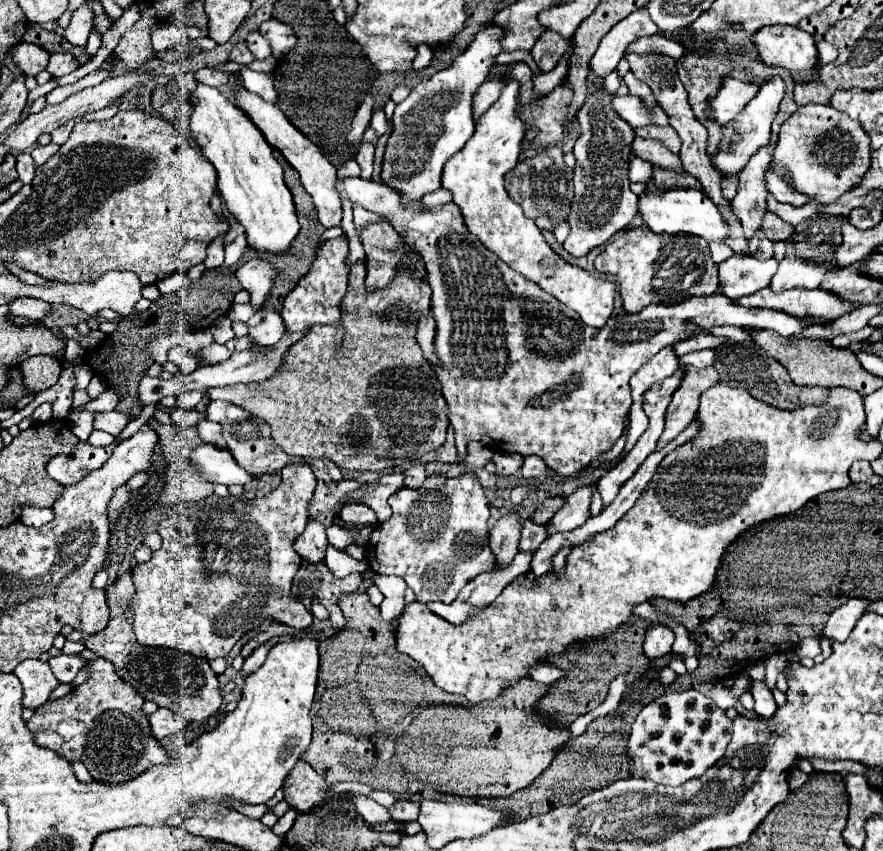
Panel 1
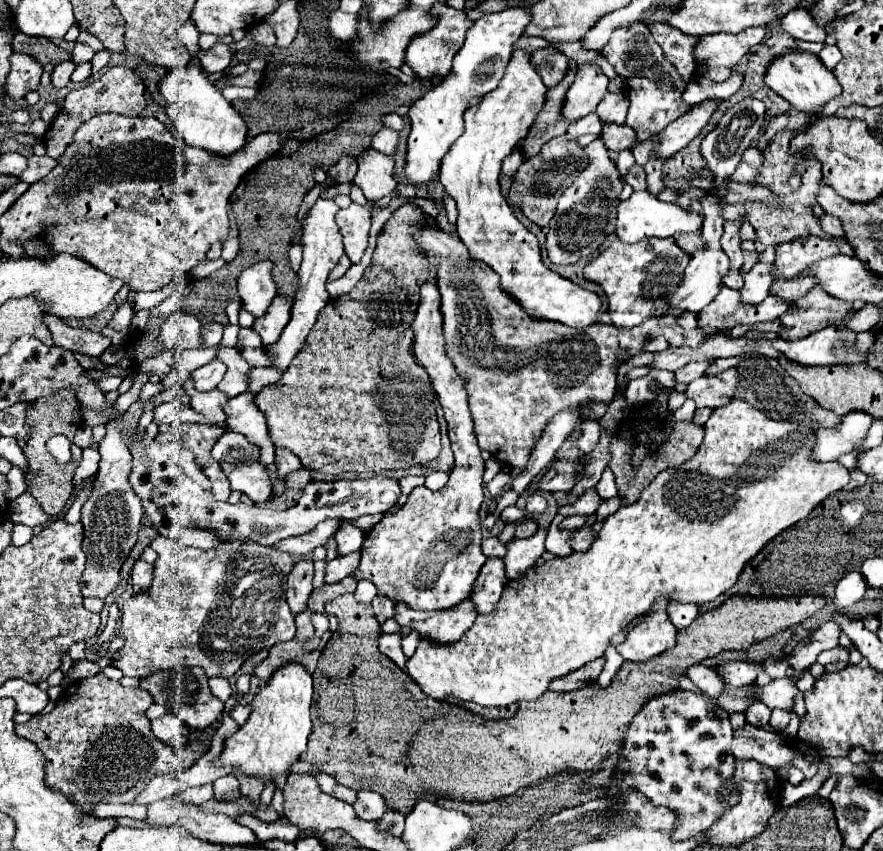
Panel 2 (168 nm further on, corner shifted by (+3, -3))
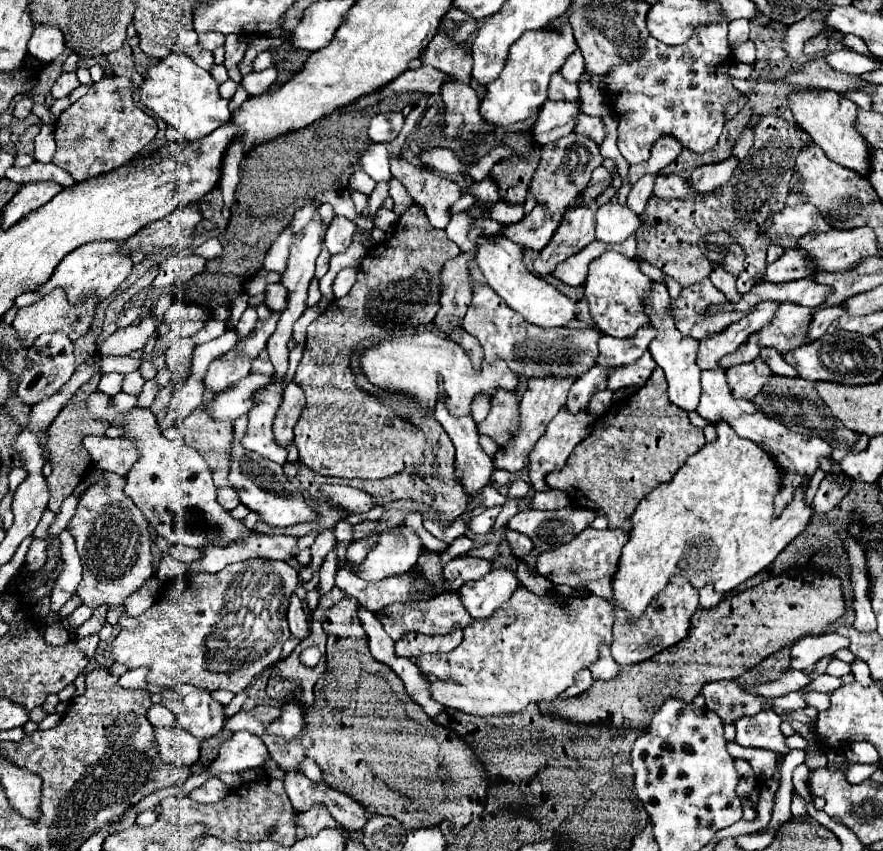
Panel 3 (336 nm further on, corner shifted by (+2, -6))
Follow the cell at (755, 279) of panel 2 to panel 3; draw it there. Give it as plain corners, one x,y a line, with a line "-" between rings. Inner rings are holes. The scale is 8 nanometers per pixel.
785,249
783,257
777,259
775,263
769,263
763,277
757,283
787,283
787,281
797,281
811,275
811,271
805,267
805,255
797,249

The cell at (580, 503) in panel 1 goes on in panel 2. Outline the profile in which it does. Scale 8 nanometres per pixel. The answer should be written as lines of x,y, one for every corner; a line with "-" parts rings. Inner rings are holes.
538,530
532,538
512,540
508,544
508,550
504,556
504,572
508,576
508,582
518,580
520,576
524,576
524,572
528,572
528,568
534,568
536,560
546,550
544,540
546,540
546,534

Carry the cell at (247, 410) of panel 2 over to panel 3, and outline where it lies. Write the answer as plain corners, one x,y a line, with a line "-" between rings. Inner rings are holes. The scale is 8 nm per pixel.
287,371
283,379
271,381
267,387
257,391
253,395
253,407
249,409
249,427
243,437
243,447
249,451
257,451
263,457
283,465
287,461
287,451
283,447
277,447
273,439
273,419
279,411
279,405
283,401
283,391
291,383
295,371

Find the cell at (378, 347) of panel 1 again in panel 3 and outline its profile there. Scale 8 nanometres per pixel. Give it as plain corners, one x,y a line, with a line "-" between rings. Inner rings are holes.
413,205
395,225
391,241
383,241
369,249
365,259
359,265
359,275
351,291
335,299
331,311
325,311
317,321
313,321
307,329
307,343
303,349
303,357
295,371
297,385
305,391
307,403
293,427
295,445
299,449
299,461
315,471
317,475
333,475
347,479
383,479
395,473
401,473
405,467
421,465
425,459
425,435
411,421
393,413
393,407
387,407
383,399
373,393
363,391
355,383
355,373
351,369
351,355
357,351
357,345
367,339
377,339
377,335
415,335
423,331
437,315
437,287
439,287
439,271
441,267
457,257
461,249
451,239
437,239
439,231
429,225
427,229
421,221
421,207

